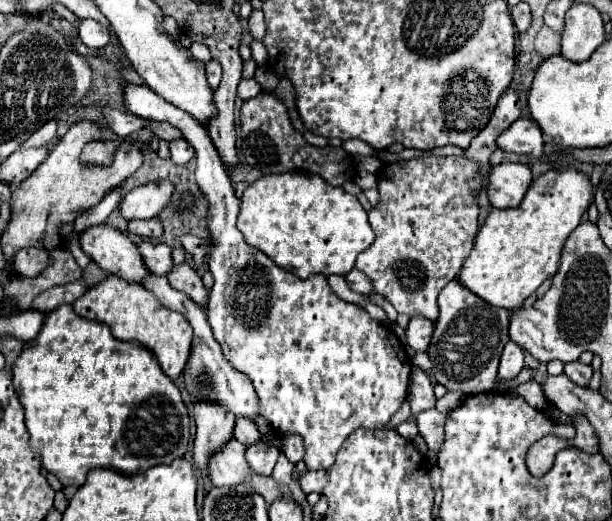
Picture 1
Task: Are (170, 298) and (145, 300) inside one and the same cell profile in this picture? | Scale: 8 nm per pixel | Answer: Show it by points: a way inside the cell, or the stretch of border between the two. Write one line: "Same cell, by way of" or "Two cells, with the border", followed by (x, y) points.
Two cells, with the border (143, 285), (144, 288), (154, 293), (154, 296), (160, 301), (162, 306), (182, 314), (193, 328), (191, 352), (181, 375)

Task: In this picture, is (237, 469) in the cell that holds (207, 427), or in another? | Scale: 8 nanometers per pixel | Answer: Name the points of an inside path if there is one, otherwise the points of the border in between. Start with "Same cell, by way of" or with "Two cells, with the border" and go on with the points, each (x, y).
Two cells, with the border (213, 487), (210, 476), (210, 460), (218, 452), (220, 452), (220, 450), (222, 450), (223, 445), (228, 444), (228, 442), (234, 437)

